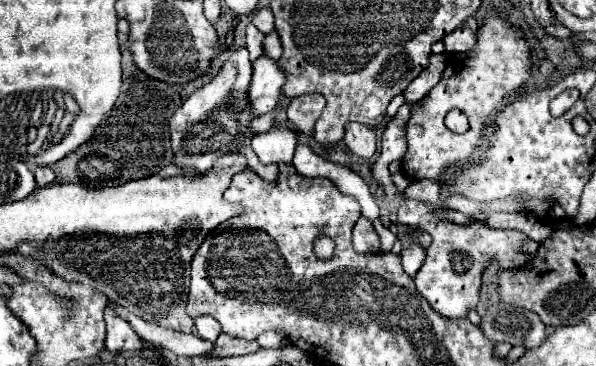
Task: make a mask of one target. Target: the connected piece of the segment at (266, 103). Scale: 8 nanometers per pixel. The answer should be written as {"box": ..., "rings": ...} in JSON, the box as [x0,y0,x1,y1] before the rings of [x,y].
{"box":[248,56,284,116],"rings":[[[260,56],[254,62],[254,74],[248,86],[252,116],[264,116],[272,112],[278,102],[282,86],[284,86],[284,74],[280,72],[278,64],[268,56]]]}

